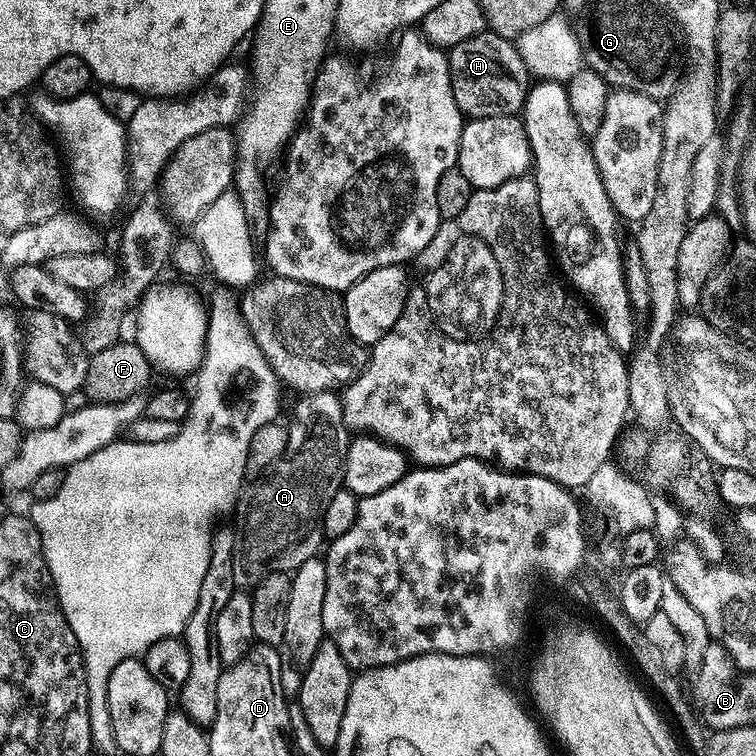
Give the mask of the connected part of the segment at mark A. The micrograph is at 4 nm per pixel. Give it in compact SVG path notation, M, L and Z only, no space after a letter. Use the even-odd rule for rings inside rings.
M335 391L310 392L299 397L292 412L292 424L287 425L286 450L259 476L243 489L234 508L234 582L237 589L253 590L276 572L294 573L302 562L317 555L325 547L324 519L330 498L344 487L344 463L348 453L350 429L344 420L344 401Z

